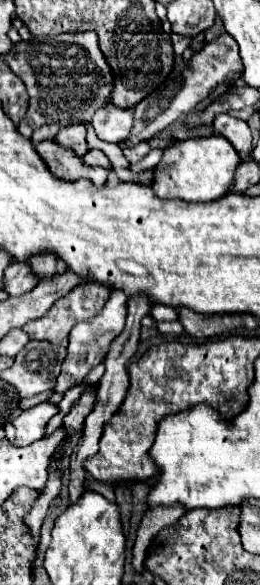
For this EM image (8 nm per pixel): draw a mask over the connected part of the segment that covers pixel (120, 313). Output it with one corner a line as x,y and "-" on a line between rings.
112,291
110,293
110,299
108,299
108,305
104,305
100,317
94,317
92,321
86,321
86,323
80,323
76,325
76,329
72,329
70,333
70,341
68,341
68,355
66,359
62,361
62,371
56,379
56,393
64,395
68,389
72,389
74,385
82,383
82,379
90,373
92,367
96,367
108,353
108,345
110,341
122,333
124,329
124,319
126,319
126,297
124,293
120,291

